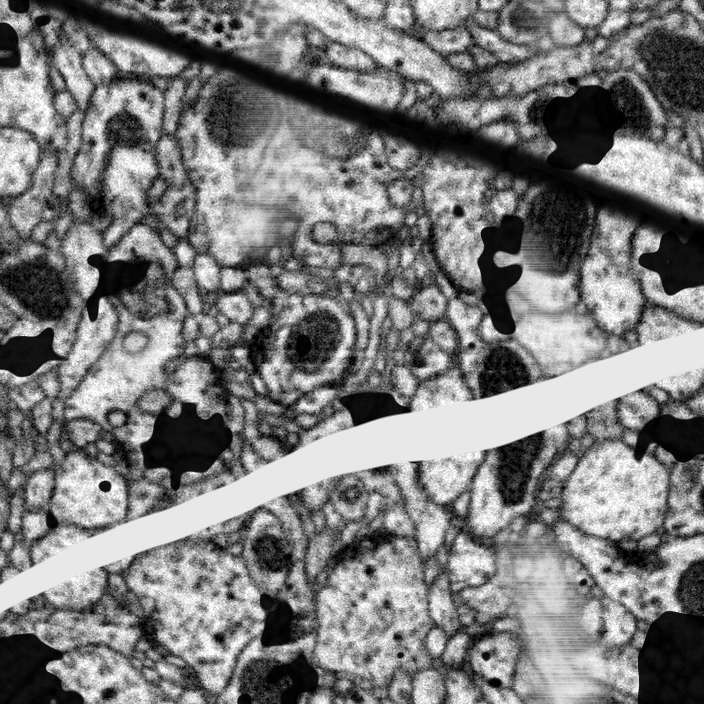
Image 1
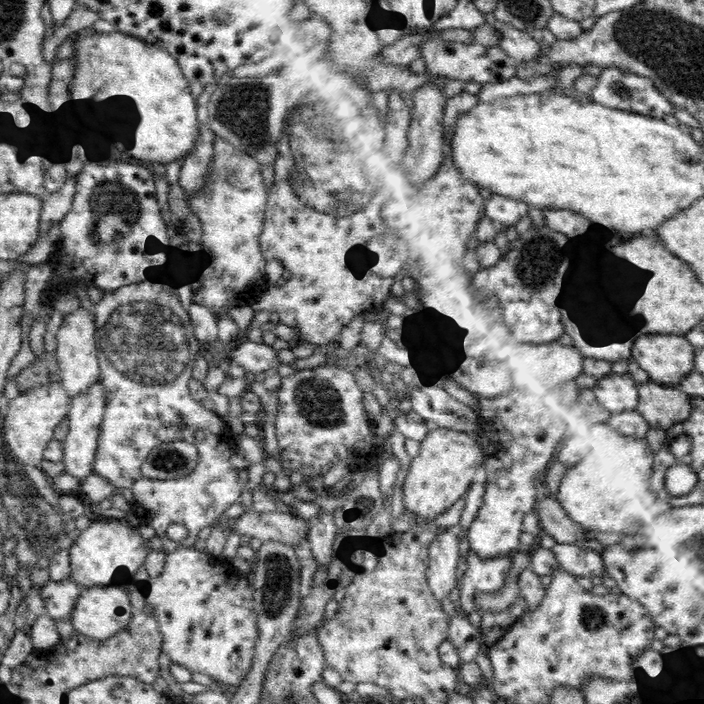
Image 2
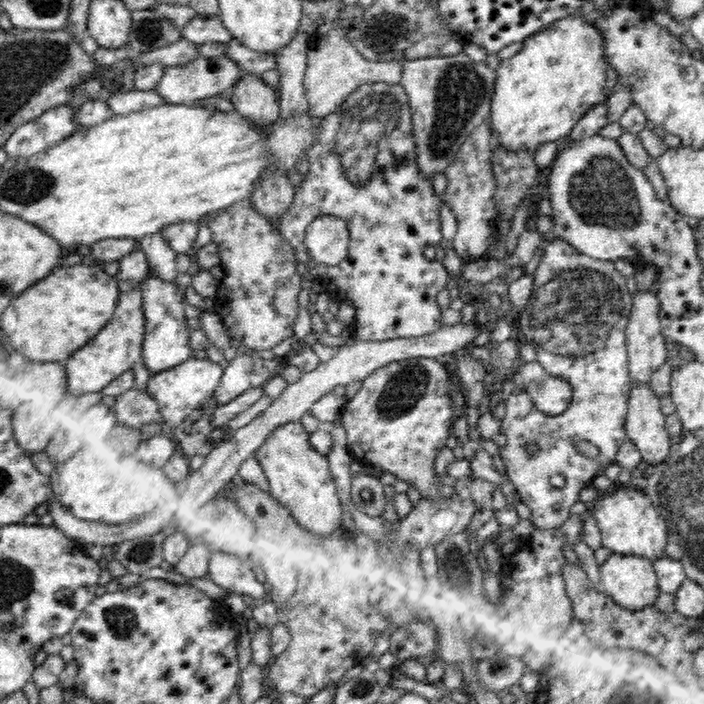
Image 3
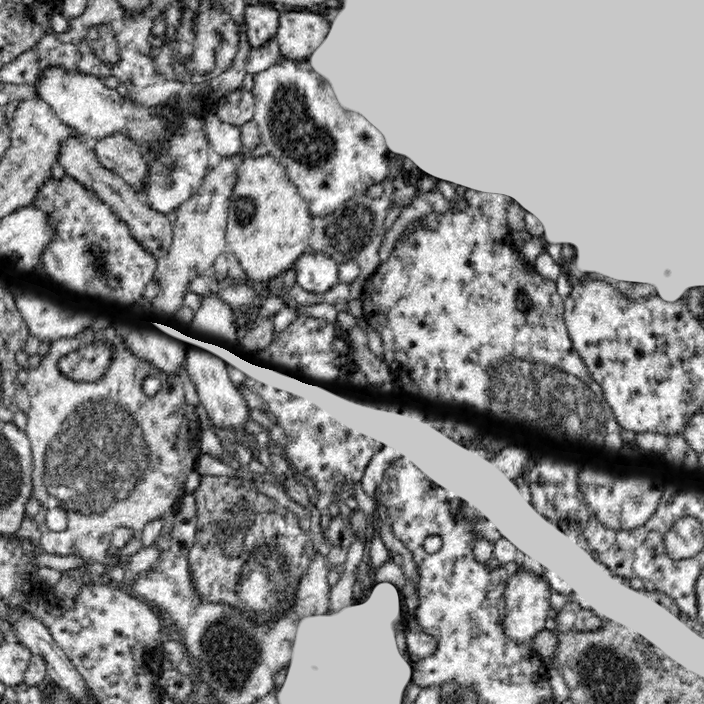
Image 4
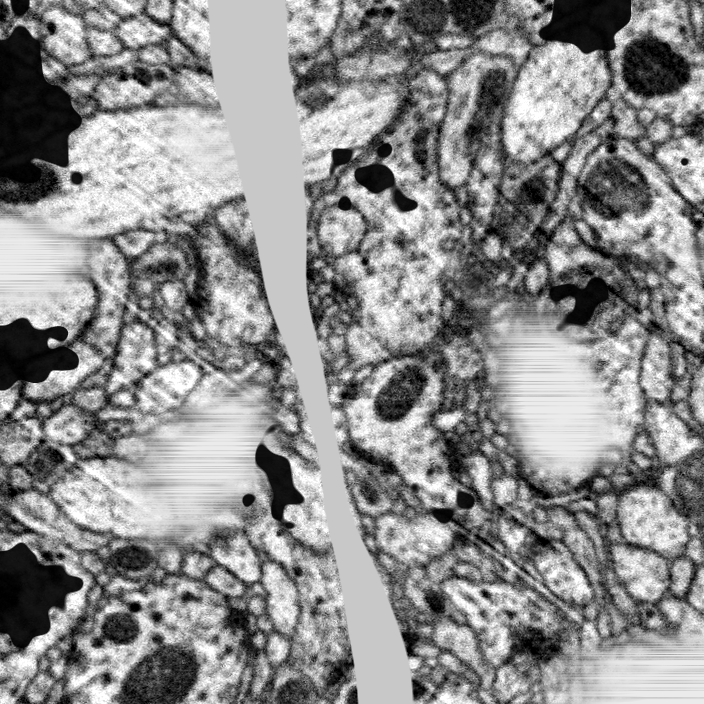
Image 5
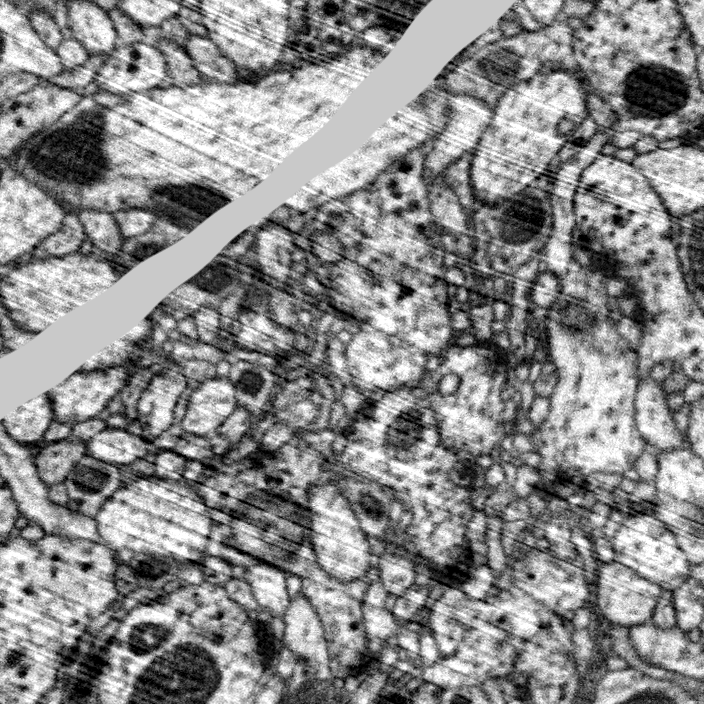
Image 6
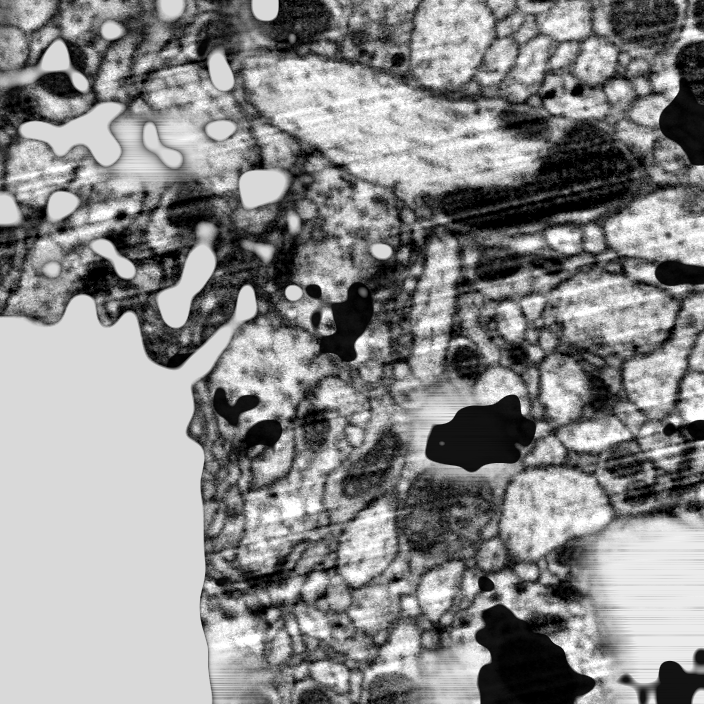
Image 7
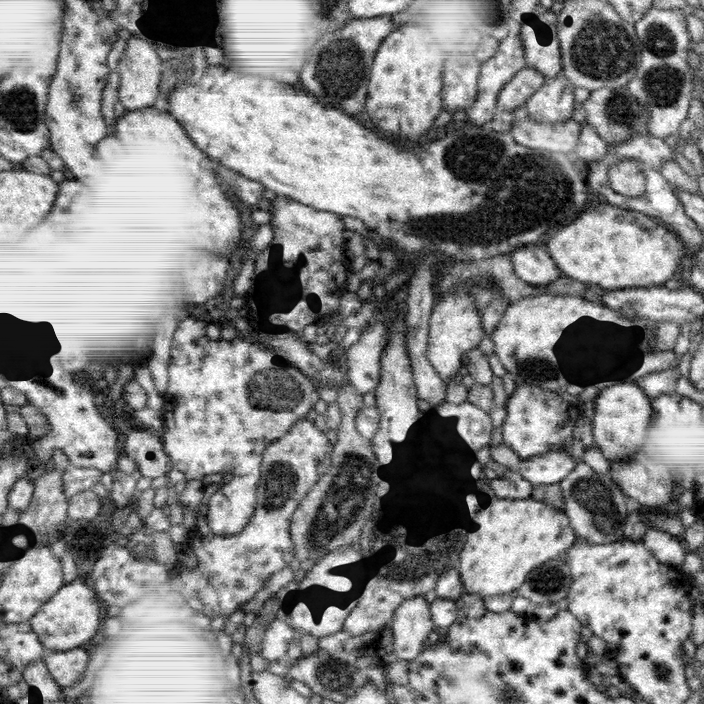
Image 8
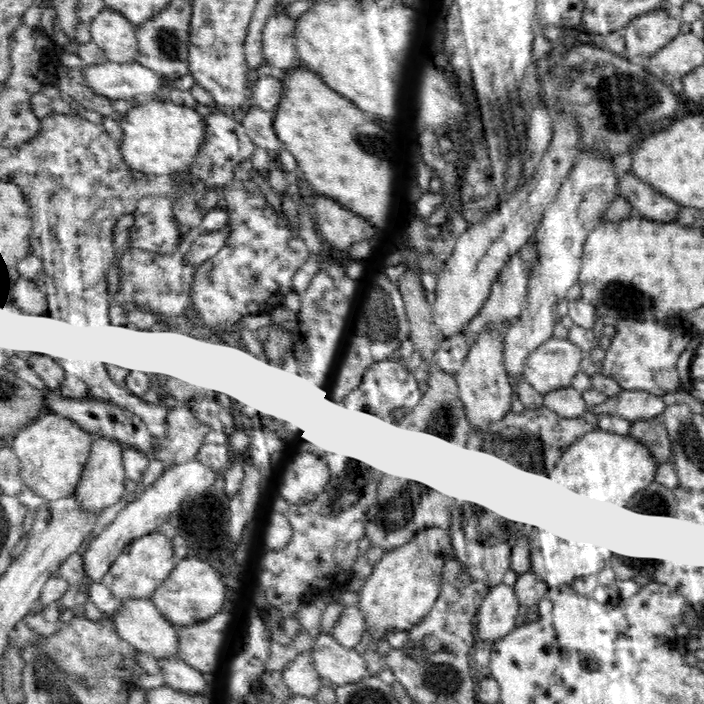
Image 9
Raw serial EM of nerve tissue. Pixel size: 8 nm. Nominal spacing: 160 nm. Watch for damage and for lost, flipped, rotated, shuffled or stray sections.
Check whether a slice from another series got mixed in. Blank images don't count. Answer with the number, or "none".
4

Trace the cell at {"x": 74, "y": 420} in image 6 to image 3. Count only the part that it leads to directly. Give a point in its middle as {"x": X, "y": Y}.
{"x": 117, "y": 349}

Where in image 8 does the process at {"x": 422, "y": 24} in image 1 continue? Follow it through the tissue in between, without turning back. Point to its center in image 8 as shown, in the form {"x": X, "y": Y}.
{"x": 406, "y": 96}

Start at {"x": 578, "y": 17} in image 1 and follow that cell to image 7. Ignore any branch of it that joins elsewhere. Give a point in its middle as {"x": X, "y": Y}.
{"x": 598, "y": 59}

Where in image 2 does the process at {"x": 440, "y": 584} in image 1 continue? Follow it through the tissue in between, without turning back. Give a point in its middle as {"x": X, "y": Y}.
{"x": 468, "y": 639}

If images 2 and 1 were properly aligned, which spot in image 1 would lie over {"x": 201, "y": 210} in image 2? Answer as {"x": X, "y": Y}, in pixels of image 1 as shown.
{"x": 206, "y": 143}

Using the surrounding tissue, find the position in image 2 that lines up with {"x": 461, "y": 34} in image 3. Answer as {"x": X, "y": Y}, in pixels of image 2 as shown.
{"x": 238, "y": 55}

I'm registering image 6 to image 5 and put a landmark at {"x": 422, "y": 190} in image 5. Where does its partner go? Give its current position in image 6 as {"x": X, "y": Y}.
{"x": 410, "y": 217}

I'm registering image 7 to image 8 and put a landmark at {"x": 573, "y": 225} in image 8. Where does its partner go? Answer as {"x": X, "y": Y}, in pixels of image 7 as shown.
{"x": 614, "y": 201}

